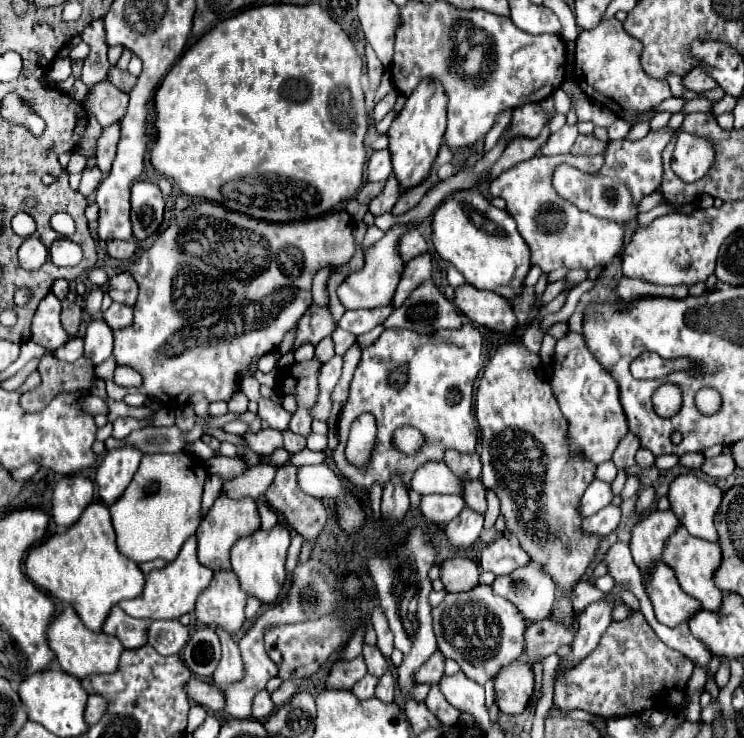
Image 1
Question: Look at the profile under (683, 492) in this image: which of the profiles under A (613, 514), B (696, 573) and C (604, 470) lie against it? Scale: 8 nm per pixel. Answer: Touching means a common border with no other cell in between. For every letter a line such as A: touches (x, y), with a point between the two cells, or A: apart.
A: apart
B: touches (697, 536)
C: apart

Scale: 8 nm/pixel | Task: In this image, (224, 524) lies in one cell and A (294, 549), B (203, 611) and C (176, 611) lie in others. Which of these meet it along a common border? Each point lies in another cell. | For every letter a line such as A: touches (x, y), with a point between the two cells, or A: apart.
A: apart
B: touches (221, 570)
C: touches (197, 556)

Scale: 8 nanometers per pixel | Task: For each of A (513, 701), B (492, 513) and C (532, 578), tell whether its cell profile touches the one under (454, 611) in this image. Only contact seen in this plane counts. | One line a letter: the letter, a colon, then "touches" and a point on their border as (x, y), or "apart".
A: touches (508, 664)
B: apart
C: touches (510, 602)

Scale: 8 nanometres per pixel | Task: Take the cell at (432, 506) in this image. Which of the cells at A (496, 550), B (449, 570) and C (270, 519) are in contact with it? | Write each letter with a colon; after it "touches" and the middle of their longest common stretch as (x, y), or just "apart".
A: apart
B: apart
C: apart

